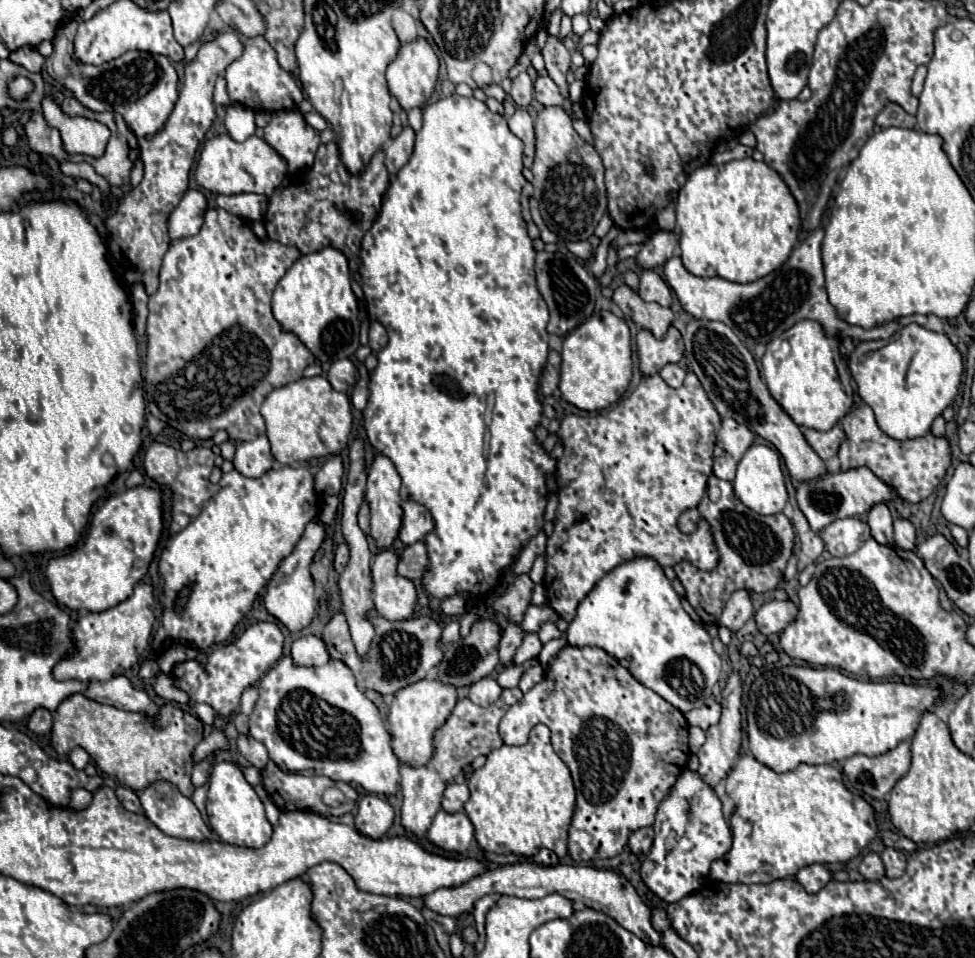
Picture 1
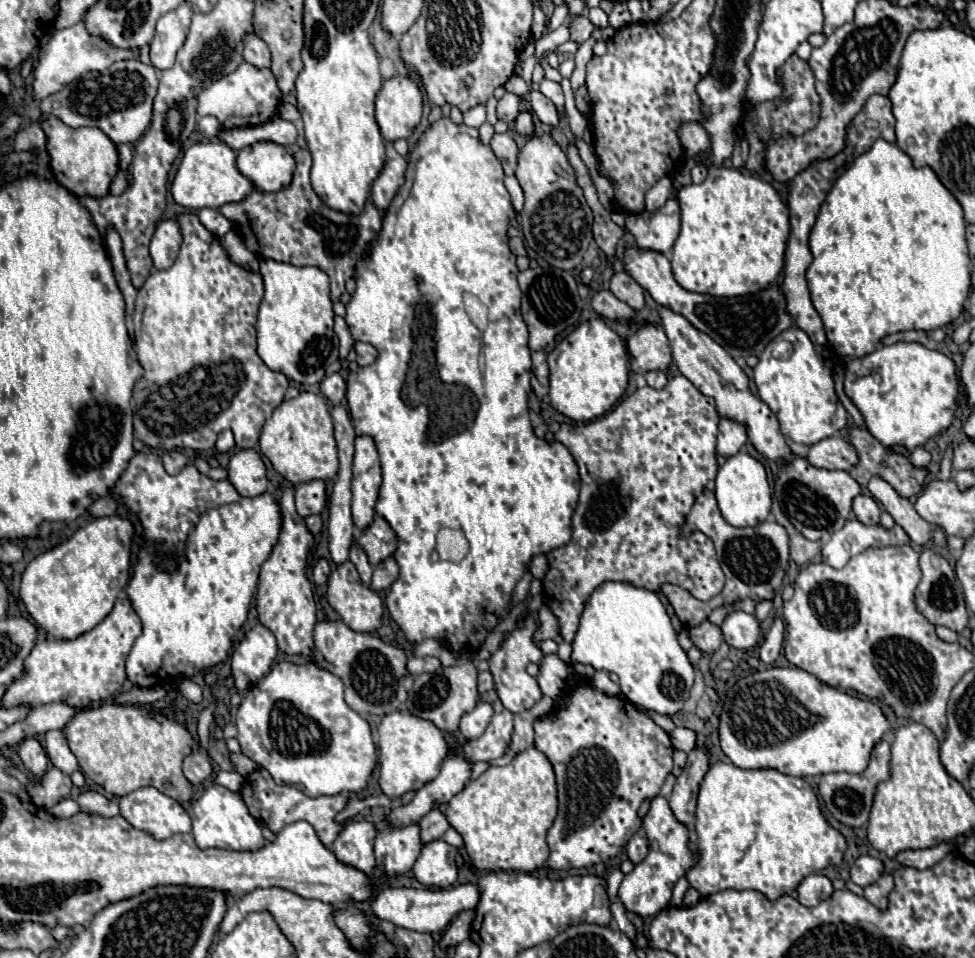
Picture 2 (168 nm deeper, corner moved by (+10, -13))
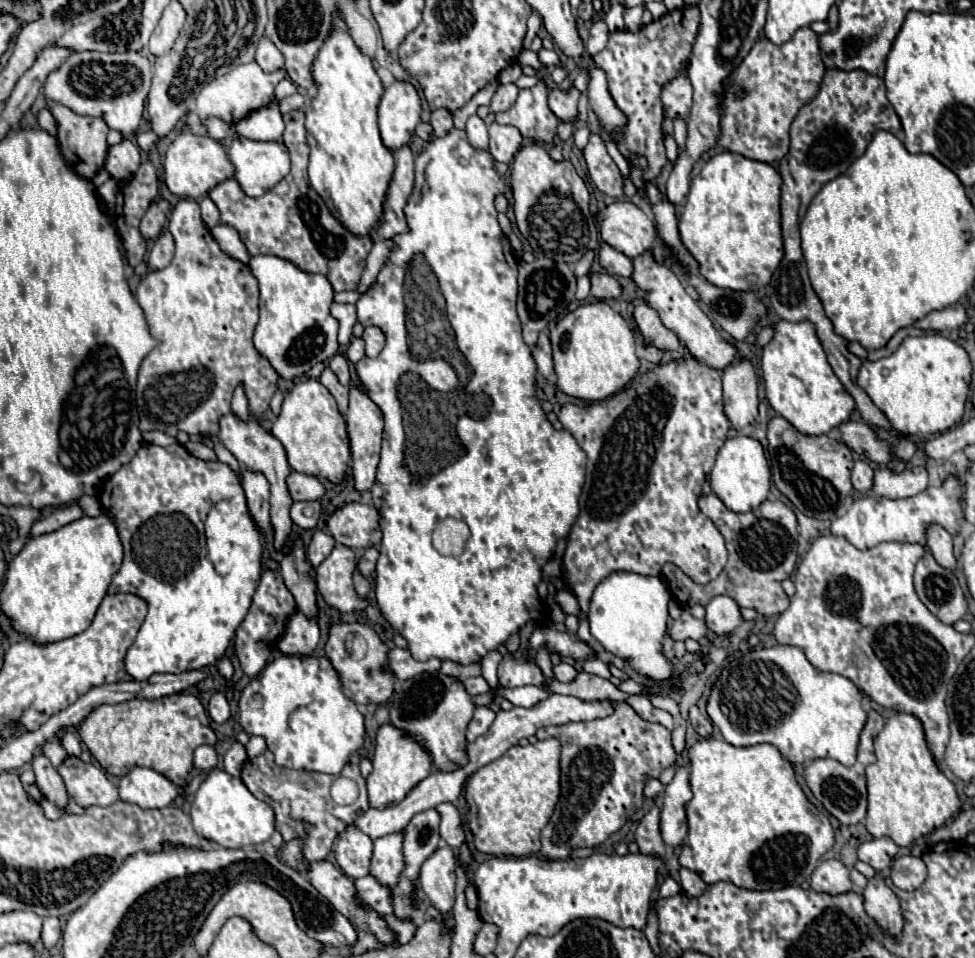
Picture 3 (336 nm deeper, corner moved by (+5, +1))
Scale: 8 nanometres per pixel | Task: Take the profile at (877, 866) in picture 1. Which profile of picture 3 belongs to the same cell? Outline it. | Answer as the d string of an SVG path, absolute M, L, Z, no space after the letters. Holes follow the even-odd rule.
M877 838L859 846L859 860L873 866L877 872L889 868L899 854L899 846L891 838Z

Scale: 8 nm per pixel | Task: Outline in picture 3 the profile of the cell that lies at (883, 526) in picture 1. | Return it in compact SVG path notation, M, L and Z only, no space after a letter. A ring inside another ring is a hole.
M857 460L855 462L855 468L853 468L853 474L851 474L851 484L857 492L871 492L871 486L873 486L873 468L865 462L865 460Z

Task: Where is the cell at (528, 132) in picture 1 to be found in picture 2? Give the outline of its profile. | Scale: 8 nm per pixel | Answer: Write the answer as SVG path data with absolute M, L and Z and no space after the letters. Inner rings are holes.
M510 132L494 134L490 146L492 146L494 154L500 158L506 176L514 176L516 166L518 166L518 144L516 144L514 138L510 136Z

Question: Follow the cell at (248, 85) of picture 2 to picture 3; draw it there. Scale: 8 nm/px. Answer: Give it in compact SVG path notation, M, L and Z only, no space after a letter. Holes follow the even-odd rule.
M251 62L251 64L241 64L237 66L235 70L231 70L229 74L221 76L221 78L215 78L213 82L209 82L207 86L203 86L203 90L199 92L197 100L195 100L195 108L189 110L187 118L185 118L185 128L193 134L207 134L207 130L193 130L193 120L205 124L207 118L215 116L215 118L221 118L225 120L227 124L235 124L239 120L243 120L249 112L261 108L261 106L267 106L271 100L273 100L273 90L275 90L275 84L285 78L285 70L277 70L273 74L265 74L257 62Z

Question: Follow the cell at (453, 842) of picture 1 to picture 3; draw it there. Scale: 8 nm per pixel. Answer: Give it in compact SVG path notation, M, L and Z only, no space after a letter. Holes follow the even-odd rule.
M437 848L423 864L421 890L443 916L443 934L453 932L455 918L451 914L455 904L455 854L451 848Z

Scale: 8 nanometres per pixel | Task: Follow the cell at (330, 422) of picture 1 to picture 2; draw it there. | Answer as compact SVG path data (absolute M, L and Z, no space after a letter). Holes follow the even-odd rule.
M302 392L292 400L282 402L262 426L260 450L272 462L274 470L292 484L308 482L314 478L330 480L338 472L334 424L322 394Z

